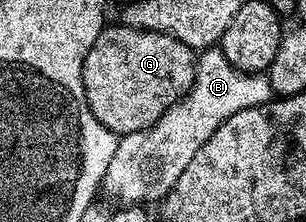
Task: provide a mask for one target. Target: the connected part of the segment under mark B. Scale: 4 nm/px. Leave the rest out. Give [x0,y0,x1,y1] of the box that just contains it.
[101,47,275,206]

